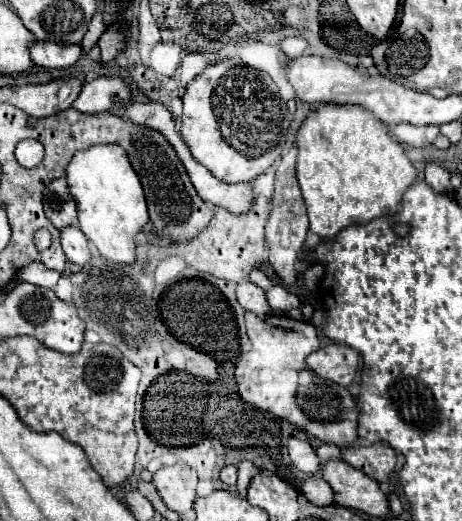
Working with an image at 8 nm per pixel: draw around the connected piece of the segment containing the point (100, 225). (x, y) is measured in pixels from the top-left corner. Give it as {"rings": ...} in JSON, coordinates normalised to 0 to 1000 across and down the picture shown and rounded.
{"rings":[[[251,276],[195,280],[156,299],[143,322],[152,372],[165,384],[169,430],[199,472],[238,503],[281,507],[294,499],[290,453],[320,426],[320,399],[307,353],[273,303],[273,288]]]}

